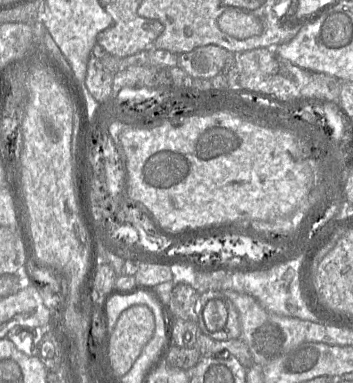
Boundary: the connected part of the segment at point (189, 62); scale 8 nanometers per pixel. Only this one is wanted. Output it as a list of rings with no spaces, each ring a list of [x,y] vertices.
[[[217,45],[197,47],[179,54],[178,67],[194,78],[212,79],[221,74],[231,53]]]

